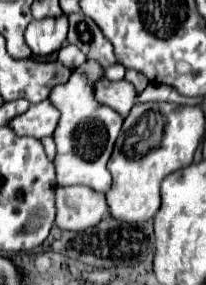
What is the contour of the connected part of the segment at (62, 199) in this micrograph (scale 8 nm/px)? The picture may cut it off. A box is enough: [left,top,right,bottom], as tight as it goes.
[56,187,108,231]

